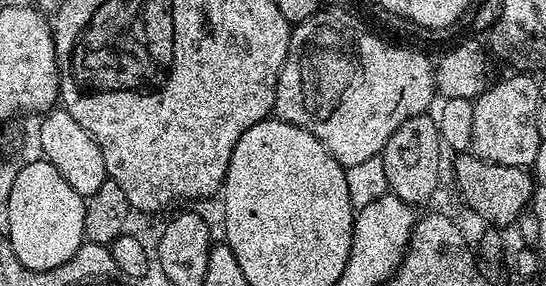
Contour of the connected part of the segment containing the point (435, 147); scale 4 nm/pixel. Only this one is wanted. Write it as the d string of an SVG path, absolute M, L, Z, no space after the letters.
M425 113L403 121L394 130L390 141L386 141L382 152L389 192L397 195L404 203L419 205L426 202L440 183L440 151L440 134L431 114Z

